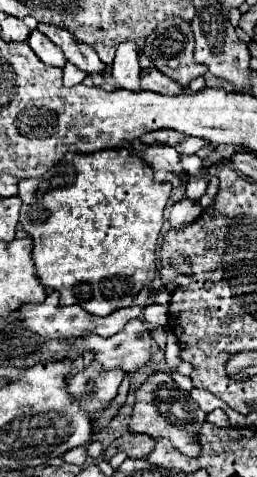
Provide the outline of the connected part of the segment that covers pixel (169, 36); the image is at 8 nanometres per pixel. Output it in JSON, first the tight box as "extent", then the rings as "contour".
{"extent":[143,17,209,87],"contour":[[[177,17],[177,19],[165,19],[165,21],[161,21],[151,31],[151,35],[145,41],[143,53],[151,59],[151,63],[153,63],[155,69],[159,69],[163,75],[167,75],[167,77],[175,79],[177,83],[181,83],[183,87],[187,87],[191,79],[199,77],[199,75],[205,75],[209,71],[205,65],[195,63],[195,59],[193,59],[193,47],[195,47],[195,39],[193,39],[191,23]]]}

